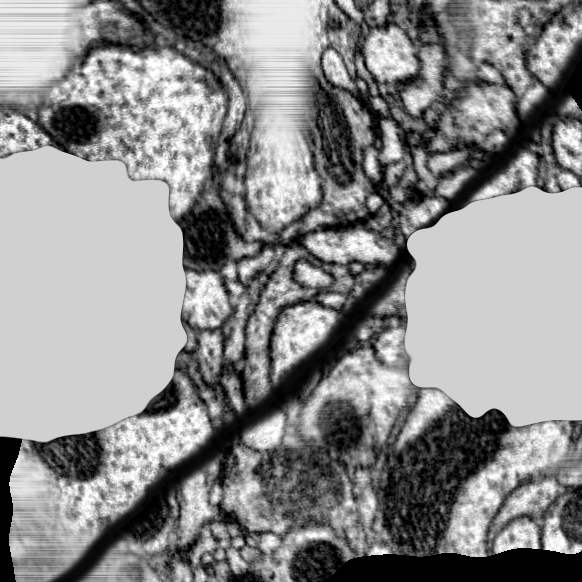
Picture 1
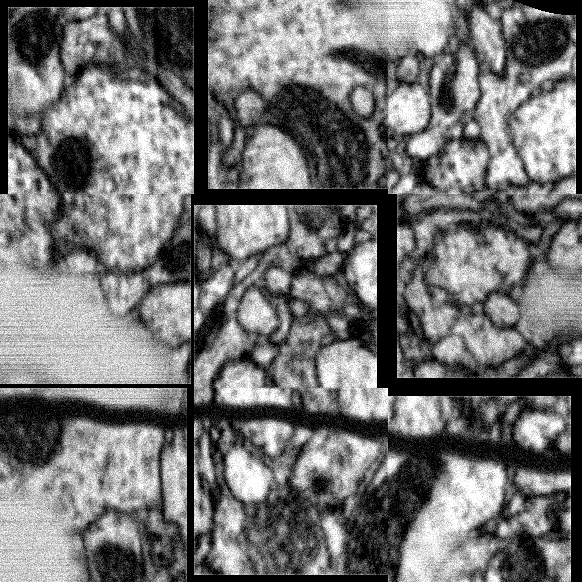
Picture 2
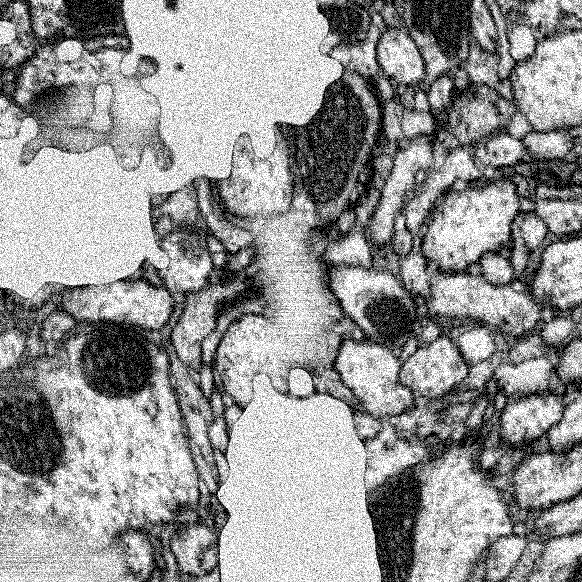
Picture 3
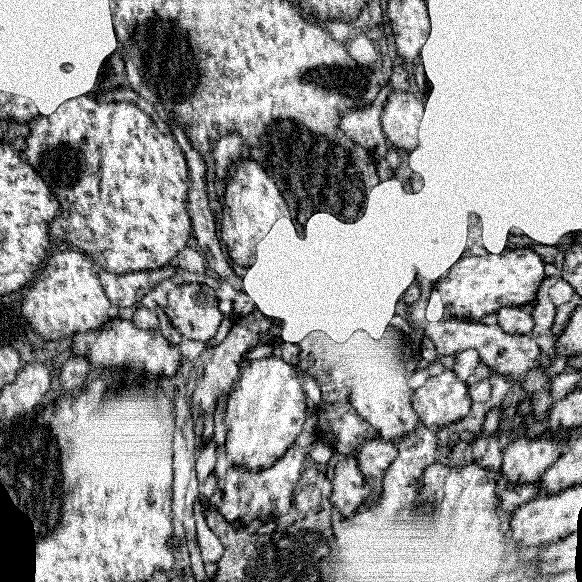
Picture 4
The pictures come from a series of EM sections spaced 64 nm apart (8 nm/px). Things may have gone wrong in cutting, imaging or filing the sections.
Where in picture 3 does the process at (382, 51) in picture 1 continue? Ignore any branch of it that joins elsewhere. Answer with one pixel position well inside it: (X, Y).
(400, 58)

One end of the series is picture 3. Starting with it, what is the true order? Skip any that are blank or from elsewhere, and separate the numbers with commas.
3, 4, 2, 1

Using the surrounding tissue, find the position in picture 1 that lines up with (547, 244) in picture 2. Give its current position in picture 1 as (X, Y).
(551, 145)

